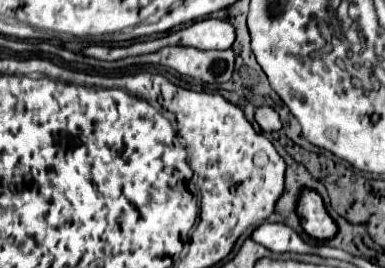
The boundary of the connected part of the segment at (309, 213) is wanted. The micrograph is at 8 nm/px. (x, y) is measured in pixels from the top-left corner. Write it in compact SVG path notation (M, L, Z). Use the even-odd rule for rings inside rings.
M303 189L297 201L297 213L303 229L315 239L331 239L337 233L337 225L325 209L321 195L313 189Z

